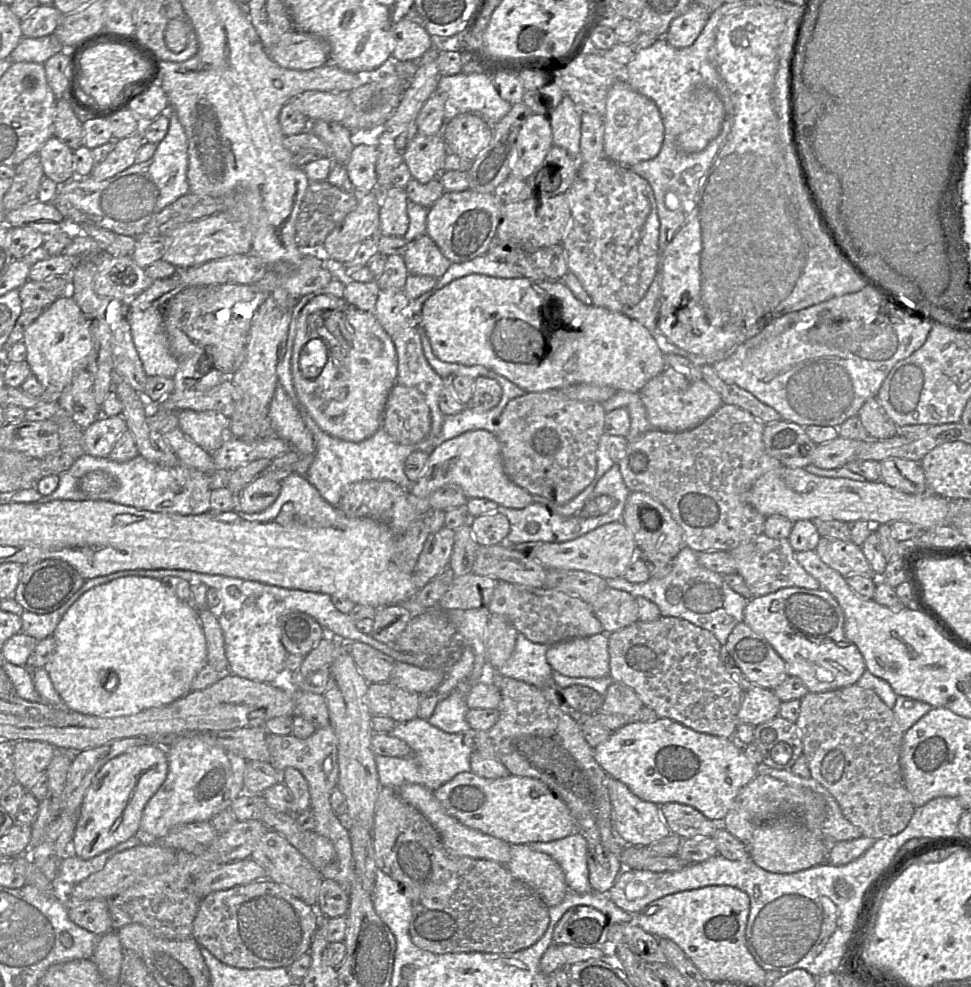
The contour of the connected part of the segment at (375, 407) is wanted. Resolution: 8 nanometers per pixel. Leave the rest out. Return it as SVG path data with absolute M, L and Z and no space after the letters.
M315 295L303 307L297 321L291 370L298 405L323 432L357 443L381 428L387 398L397 379L397 355L391 337L373 313L356 308L344 298Z

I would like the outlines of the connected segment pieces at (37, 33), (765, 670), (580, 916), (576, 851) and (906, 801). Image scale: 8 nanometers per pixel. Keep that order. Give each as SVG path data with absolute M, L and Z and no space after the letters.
M40 5L21 19L23 37L39 38L54 33L63 16L53 5Z
M739 622L725 644L736 665L752 683L774 689L789 677L784 660L765 637Z
M585 905L570 908L553 931L553 942L582 948L601 947L607 941L609 919L599 910Z
M580 831L551 842L527 844L532 850L552 857L562 868L568 888L578 894L592 890L587 864L587 841Z
M856 684L827 692L809 691L800 699L800 714L798 719L795 721L795 724L799 730L803 745L803 754L808 761L808 768L810 770L811 777L830 792L837 801L845 818L861 831L862 836L879 840L883 837L899 834L907 827L916 807L912 802L910 793L905 787L900 765L904 733L899 727L893 710L890 709L875 692L870 689L857 686Z

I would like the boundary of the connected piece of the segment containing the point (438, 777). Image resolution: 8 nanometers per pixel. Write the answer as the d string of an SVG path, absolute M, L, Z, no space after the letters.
M422 718L397 723L389 732L393 737L405 741L412 749L410 757L398 758L376 755L376 768L381 786L398 788L405 784L420 784L434 791L453 779L457 774L470 772L470 759L474 751L475 731L447 733Z

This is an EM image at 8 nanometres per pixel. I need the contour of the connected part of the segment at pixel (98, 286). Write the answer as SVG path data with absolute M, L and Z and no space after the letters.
M111 256L99 267L94 277L93 290L98 296L128 302L153 283L145 268L136 264L131 257Z

